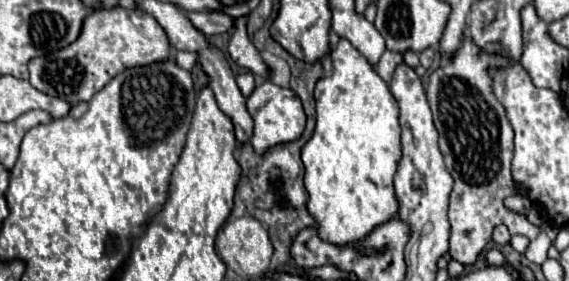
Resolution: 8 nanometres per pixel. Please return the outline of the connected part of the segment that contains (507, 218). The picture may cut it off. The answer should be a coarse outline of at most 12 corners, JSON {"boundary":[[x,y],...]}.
{"boundary":[[464,39],[426,95],[454,179],[450,255],[476,263],[508,211],[512,127]]}

